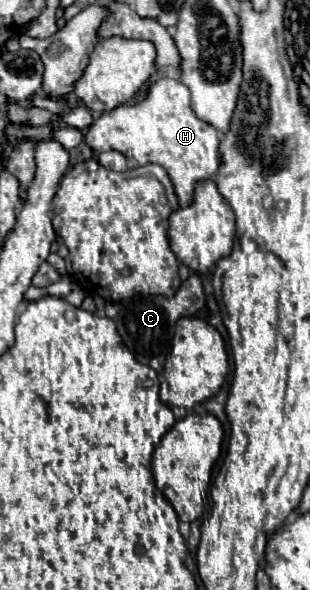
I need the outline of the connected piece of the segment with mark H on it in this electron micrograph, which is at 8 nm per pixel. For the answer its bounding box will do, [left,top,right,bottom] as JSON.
[86,78,220,207]

